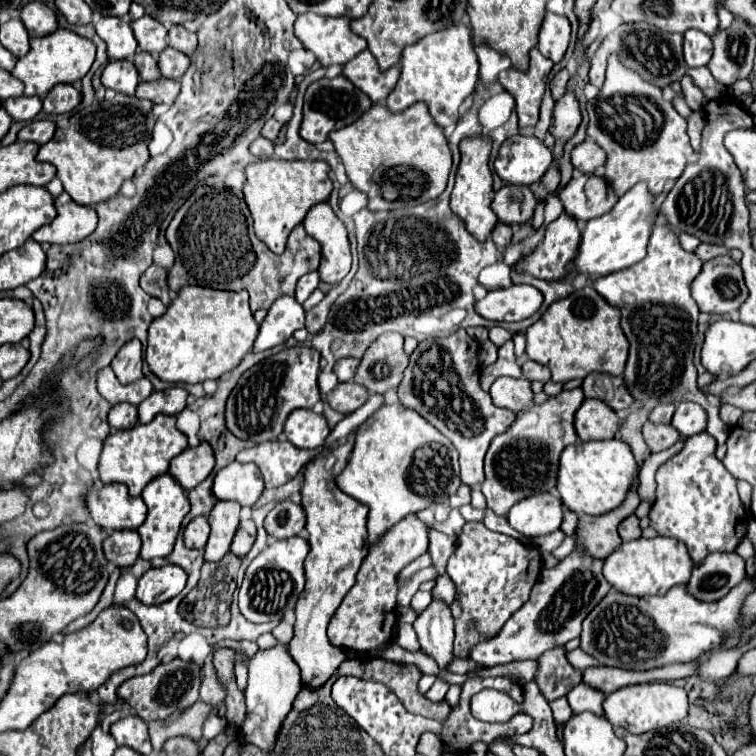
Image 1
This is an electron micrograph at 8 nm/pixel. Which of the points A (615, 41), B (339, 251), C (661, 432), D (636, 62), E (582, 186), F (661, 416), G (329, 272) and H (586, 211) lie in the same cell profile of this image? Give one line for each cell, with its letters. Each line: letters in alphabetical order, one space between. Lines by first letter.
A D
B G
C
E H
F

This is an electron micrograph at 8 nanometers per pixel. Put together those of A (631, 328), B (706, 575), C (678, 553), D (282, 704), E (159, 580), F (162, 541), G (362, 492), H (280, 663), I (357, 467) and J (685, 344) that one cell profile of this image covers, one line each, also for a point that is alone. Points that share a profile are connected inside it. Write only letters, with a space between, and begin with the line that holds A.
A J
B
C
D H
E
F
G I

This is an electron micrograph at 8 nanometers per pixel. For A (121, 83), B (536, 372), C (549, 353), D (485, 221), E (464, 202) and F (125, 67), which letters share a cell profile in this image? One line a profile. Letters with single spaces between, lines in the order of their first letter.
A F
B
C
D E

